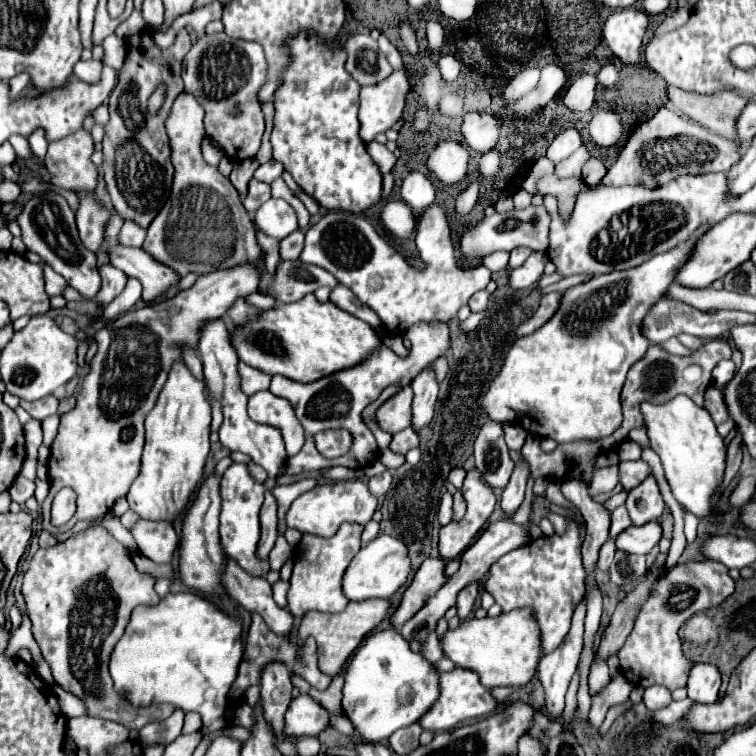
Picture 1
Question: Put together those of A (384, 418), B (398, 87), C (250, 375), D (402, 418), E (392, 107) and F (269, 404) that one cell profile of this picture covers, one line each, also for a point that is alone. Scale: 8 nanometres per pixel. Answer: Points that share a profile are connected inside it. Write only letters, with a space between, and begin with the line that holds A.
A D
B E
C
F

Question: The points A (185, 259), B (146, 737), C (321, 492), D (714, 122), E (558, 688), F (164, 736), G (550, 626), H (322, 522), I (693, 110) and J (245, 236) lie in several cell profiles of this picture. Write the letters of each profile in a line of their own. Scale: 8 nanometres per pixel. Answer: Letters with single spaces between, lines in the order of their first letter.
A J
B F
C H
D I
E
G

